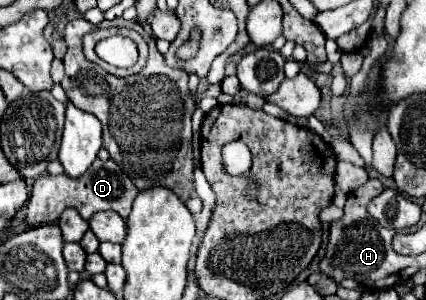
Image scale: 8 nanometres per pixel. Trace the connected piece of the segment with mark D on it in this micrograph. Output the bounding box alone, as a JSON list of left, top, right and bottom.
[25,158,139,226]

